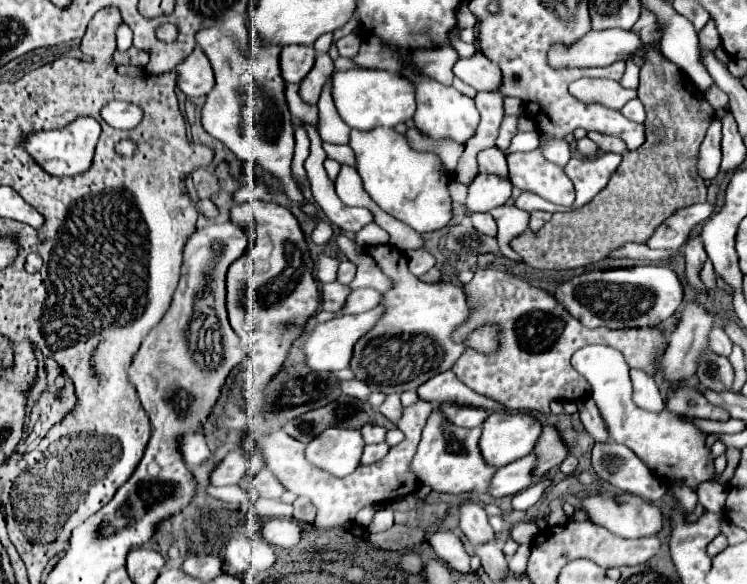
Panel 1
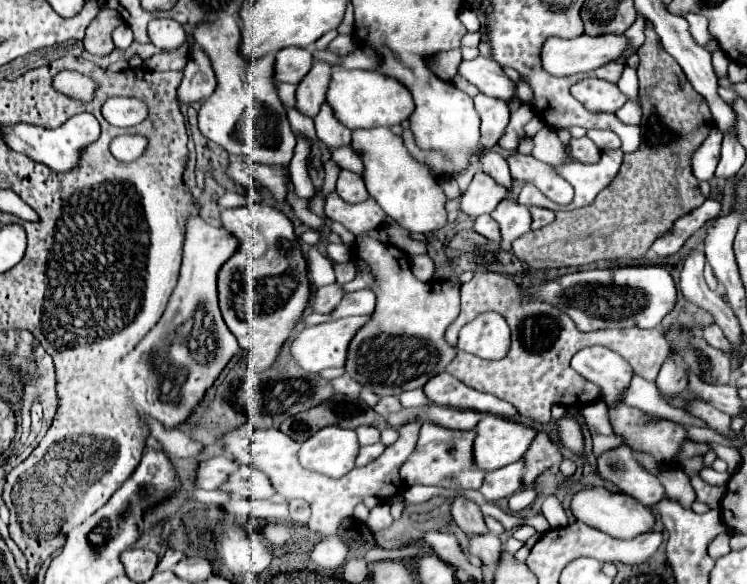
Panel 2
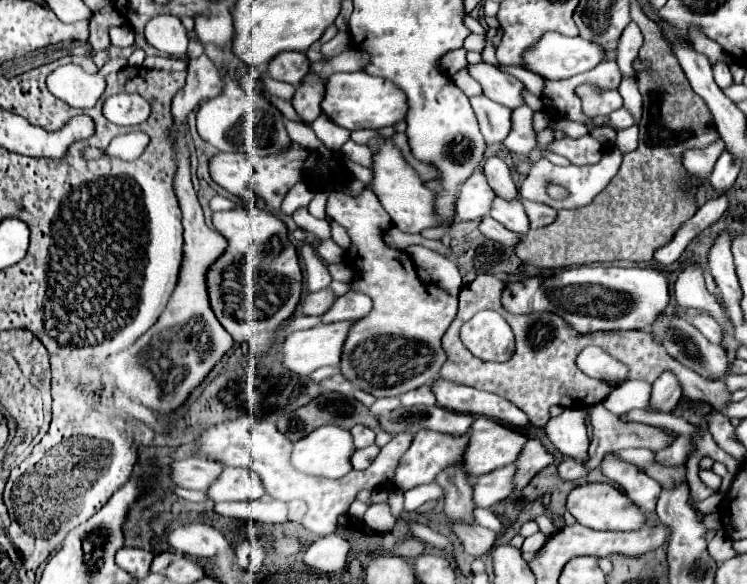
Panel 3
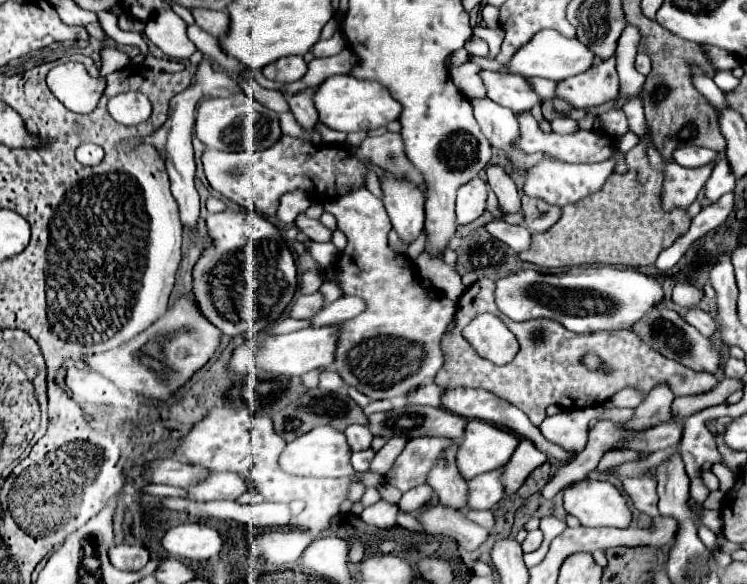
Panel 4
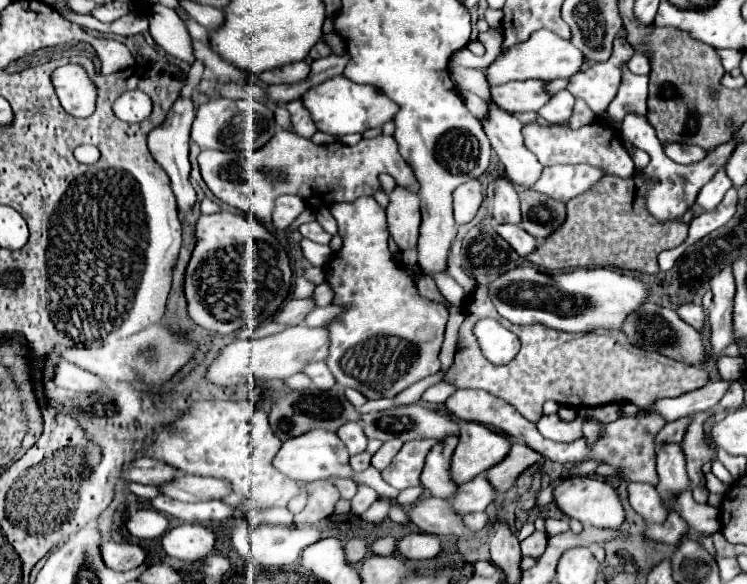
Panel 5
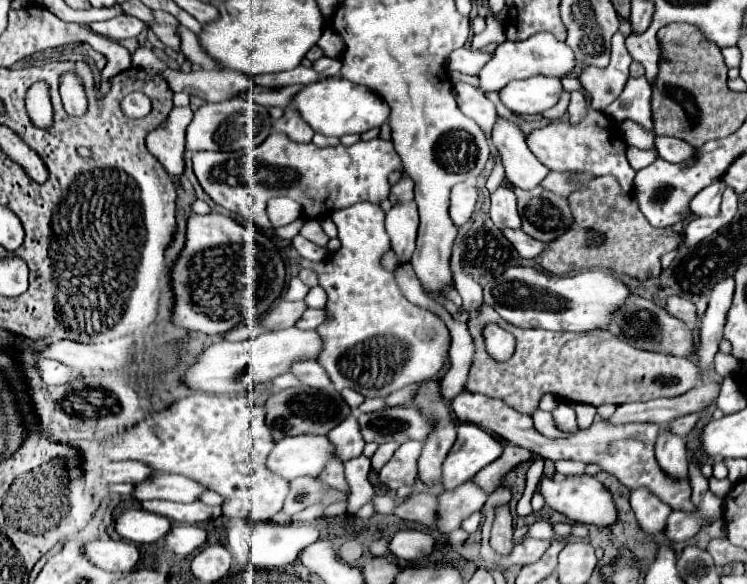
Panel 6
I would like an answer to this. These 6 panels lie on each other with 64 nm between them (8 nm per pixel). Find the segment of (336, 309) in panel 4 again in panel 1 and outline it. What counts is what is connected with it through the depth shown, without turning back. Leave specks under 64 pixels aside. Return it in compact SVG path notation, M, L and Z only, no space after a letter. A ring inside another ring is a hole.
M374 288L352 290L352 294L348 296L348 304L340 310L340 314L344 314L344 312L352 312L352 314L366 312L370 308L376 308L376 304L380 304L380 300L382 300L382 294L376 292Z

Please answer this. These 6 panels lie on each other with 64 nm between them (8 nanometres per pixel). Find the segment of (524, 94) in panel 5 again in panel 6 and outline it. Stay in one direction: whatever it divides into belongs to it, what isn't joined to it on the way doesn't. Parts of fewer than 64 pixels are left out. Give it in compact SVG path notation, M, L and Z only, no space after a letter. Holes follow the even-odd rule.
M534 76L508 82L498 96L500 102L514 114L540 114L558 102L560 92L560 78Z

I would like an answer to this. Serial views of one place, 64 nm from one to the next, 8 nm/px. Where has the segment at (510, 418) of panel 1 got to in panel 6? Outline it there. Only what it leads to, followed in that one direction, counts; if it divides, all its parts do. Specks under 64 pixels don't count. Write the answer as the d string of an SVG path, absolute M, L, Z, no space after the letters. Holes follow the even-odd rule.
M458 424L458 440L444 460L442 484L452 490L472 480L484 466L494 462L504 450L504 442L476 424Z

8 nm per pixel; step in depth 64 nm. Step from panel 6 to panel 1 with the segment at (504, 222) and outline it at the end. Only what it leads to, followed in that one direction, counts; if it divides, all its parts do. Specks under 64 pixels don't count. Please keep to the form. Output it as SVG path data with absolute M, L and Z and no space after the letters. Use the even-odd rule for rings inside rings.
M496 146L492 148L484 148L482 152L478 152L478 170L482 172L490 172L490 174L500 174L500 176L508 176L508 166L506 166L506 156L502 150L498 150Z

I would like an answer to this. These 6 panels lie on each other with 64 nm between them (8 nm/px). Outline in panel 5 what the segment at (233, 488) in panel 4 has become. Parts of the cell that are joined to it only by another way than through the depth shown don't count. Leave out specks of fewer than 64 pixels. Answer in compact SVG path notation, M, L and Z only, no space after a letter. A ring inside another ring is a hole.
M178 476L174 482L160 486L166 496L172 496L182 502L202 502L214 498L226 498L232 494L226 480L208 478L208 476Z

